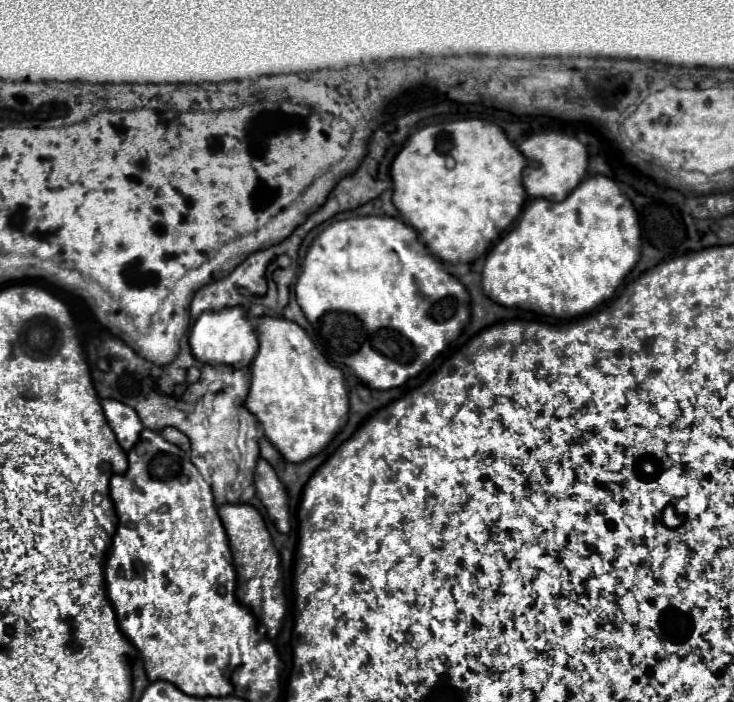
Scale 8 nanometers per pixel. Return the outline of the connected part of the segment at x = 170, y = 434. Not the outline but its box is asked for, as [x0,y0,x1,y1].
[160,428,190,450]

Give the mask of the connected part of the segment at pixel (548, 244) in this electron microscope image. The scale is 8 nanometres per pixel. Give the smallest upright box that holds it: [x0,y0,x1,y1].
[482,176,640,320]

